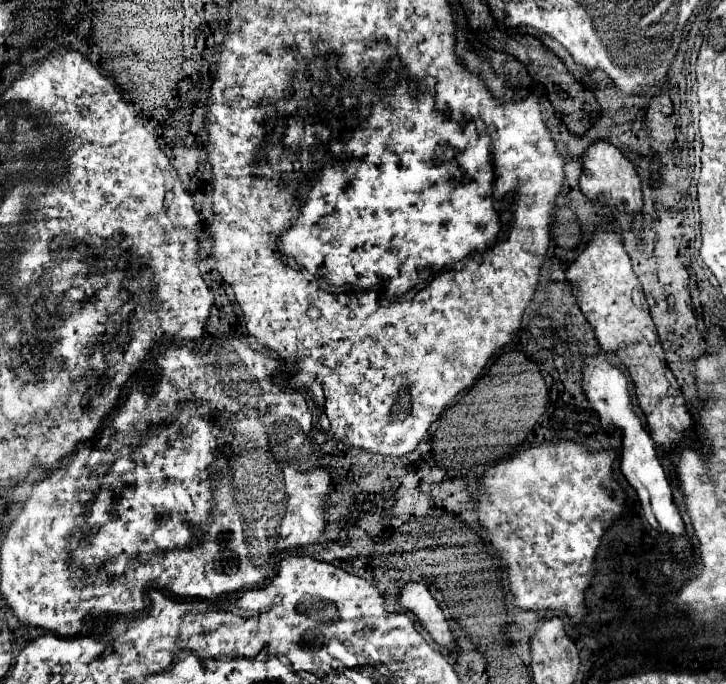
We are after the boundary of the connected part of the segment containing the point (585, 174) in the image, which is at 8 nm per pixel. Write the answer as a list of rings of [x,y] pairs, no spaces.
[[[594,141],[582,155],[582,175],[580,175],[580,189],[582,193],[596,201],[600,197],[618,211],[624,213],[638,213],[642,207],[642,191],[640,191],[640,177],[636,175],[634,165],[610,143]]]

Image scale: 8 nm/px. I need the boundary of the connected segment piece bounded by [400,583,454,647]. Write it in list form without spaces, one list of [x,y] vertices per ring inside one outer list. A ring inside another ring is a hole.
[[[404,583],[400,589],[400,605],[420,619],[420,623],[426,627],[426,631],[438,641],[440,645],[454,647],[454,637],[448,629],[448,623],[436,603],[436,599],[430,595],[426,585],[422,583]]]

